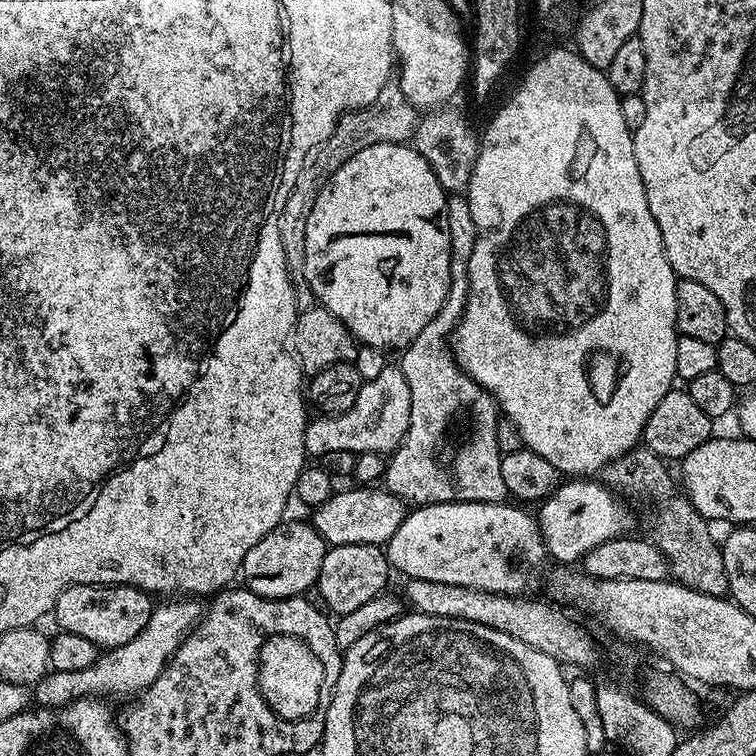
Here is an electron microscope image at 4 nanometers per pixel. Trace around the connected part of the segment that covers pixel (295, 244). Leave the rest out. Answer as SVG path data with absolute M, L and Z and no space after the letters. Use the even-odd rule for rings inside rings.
M389 78L378 90L378 96L370 106L347 112L341 116L334 126L330 138L312 153L307 164L298 174L298 182L294 182L294 190L290 190L290 198L286 198L286 206L280 212L280 237L284 243L284 258L289 269L300 270L304 266L304 243L306 242L306 218L310 218L310 210L314 210L314 202L318 198L321 187L332 177L358 150L366 150L366 146L379 144L408 144L416 135L418 110L413 106L406 94L402 94L400 81Z

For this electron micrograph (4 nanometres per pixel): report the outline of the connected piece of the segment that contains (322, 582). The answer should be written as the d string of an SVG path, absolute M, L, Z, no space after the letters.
M333 544L322 558L322 570L316 579L315 591L320 592L324 599L323 607L329 613L336 612L337 617L345 616L389 587L388 572L388 553L381 545Z

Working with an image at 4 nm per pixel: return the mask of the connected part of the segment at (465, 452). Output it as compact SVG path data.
M449 195L448 225L450 226L450 290L446 290L446 302L442 302L442 310L438 310L435 318L426 325L426 330L422 330L422 334L418 334L418 338L414 338L414 342L410 342L408 347L399 353L400 360L398 360L398 367L400 367L402 374L406 378L406 386L410 386L410 426L406 430L404 441L397 446L395 452L387 457L382 484L388 491L393 492L397 498L412 506L423 506L426 504L498 504L508 496L506 482L502 482L502 466L500 465L502 453L496 441L496 428L502 423L502 413L497 408L496 400L493 396L482 386L478 386L478 382L474 382L458 367L456 357L450 347L450 341L453 339L456 327L462 318L464 307L466 306L468 287L470 286L470 278L468 277L470 254L474 252L474 242L476 241L476 227L474 226L474 217L470 215L467 195Z

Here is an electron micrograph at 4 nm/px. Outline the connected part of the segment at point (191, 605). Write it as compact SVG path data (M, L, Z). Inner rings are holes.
M168 598L165 604L157 603L150 614L150 622L142 626L142 634L130 638L117 648L109 648L99 655L94 666L86 666L86 670L70 670L69 672L49 671L34 686L34 700L45 708L63 708L73 700L85 698L108 698L111 692L120 696L139 694L149 688L168 665L178 646L189 632L202 619L202 604L196 598ZM201 604L201 608L200 608Z

